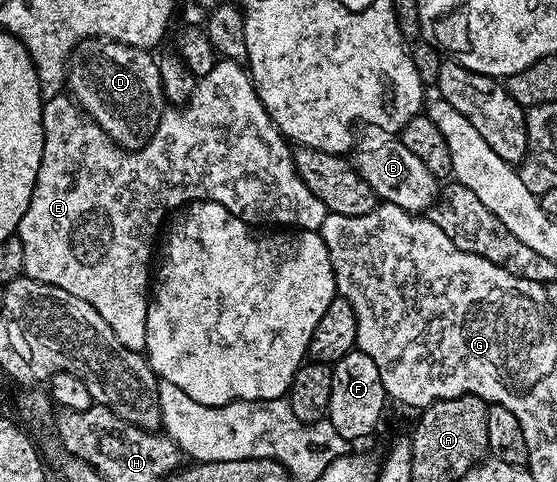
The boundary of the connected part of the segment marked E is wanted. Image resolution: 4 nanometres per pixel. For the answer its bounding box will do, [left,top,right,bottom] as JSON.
[17,59,328,353]

